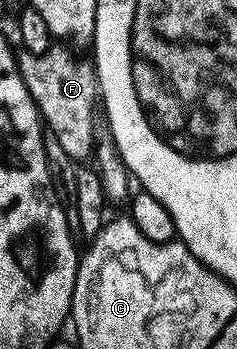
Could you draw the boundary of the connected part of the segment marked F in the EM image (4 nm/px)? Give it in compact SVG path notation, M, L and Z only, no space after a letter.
M57 43L43 55L26 53L16 54L17 70L37 105L42 122L54 133L61 147L70 159L85 163L94 156L97 148L97 117L99 121L99 90L97 88L97 71L92 60L77 61L72 48Z

